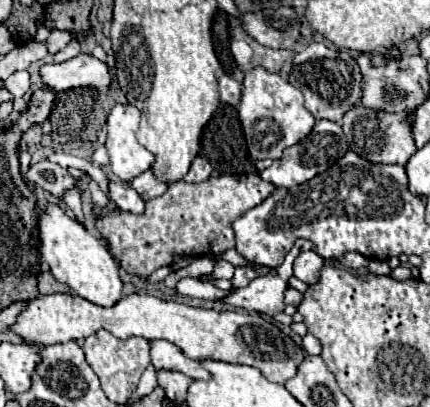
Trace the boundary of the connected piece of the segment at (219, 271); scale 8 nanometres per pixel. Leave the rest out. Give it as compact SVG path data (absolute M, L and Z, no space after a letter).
M217 260L213 272L207 274L207 276L203 276L201 280L205 282L205 280L217 280L217 278L233 278L233 270L235 270L233 264L225 262L225 260Z

